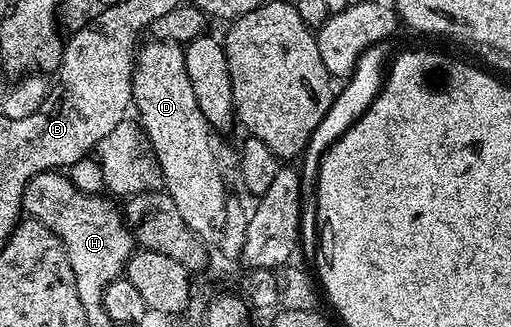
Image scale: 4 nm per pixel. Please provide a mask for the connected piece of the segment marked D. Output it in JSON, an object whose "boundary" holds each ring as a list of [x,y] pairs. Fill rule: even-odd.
{"boundary":[[[151,39],[148,42],[144,49],[138,50],[135,74],[131,77],[133,109],[139,112],[137,121],[141,132],[159,165],[162,188],[177,203],[177,212],[189,223],[189,229],[211,243],[214,237],[216,240],[220,236],[229,200],[215,158],[215,145],[211,142],[213,130],[205,115],[201,115],[201,107],[197,107],[184,46],[173,41]]]}

